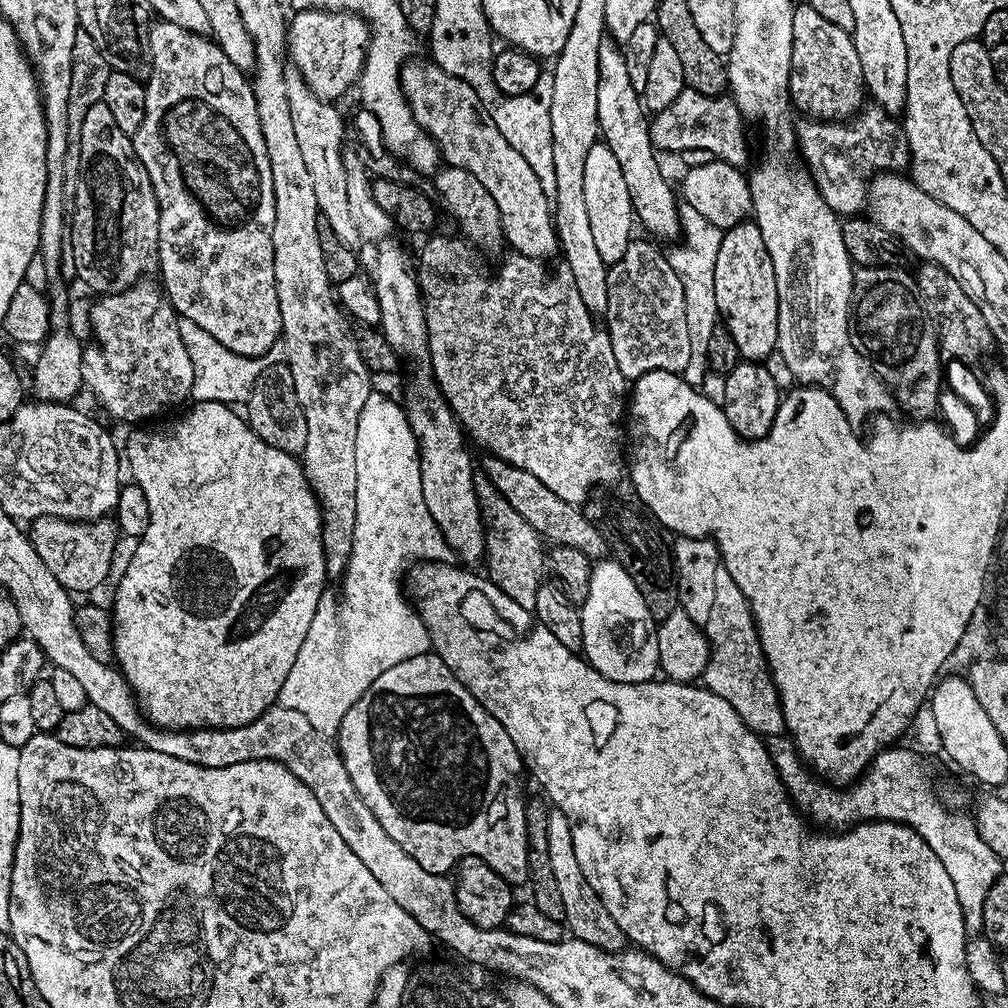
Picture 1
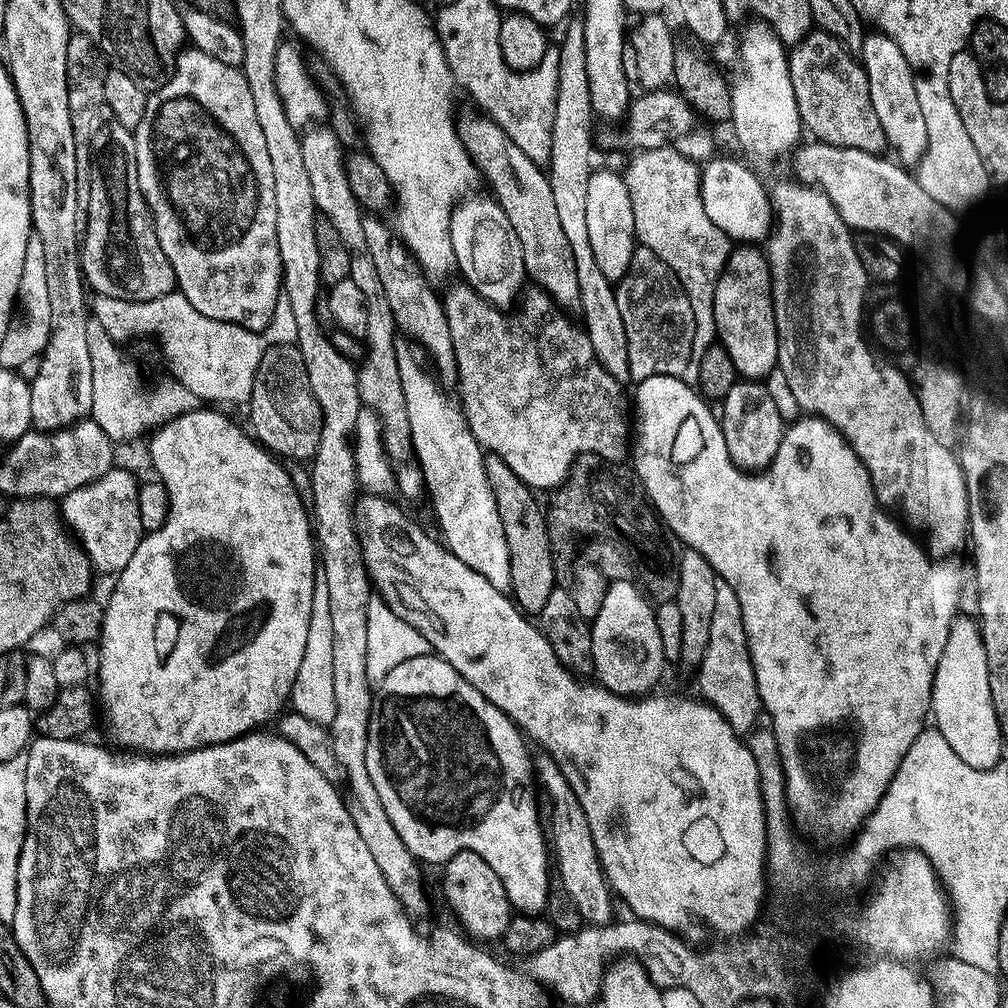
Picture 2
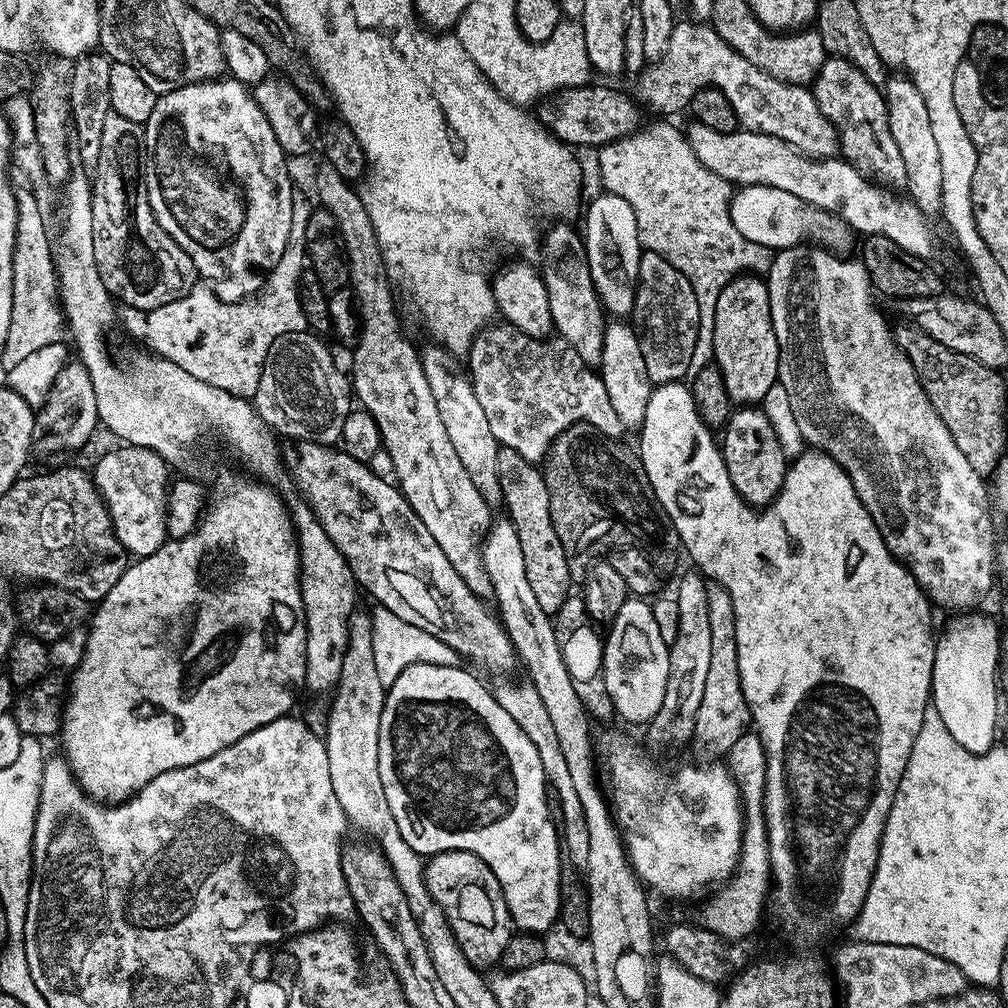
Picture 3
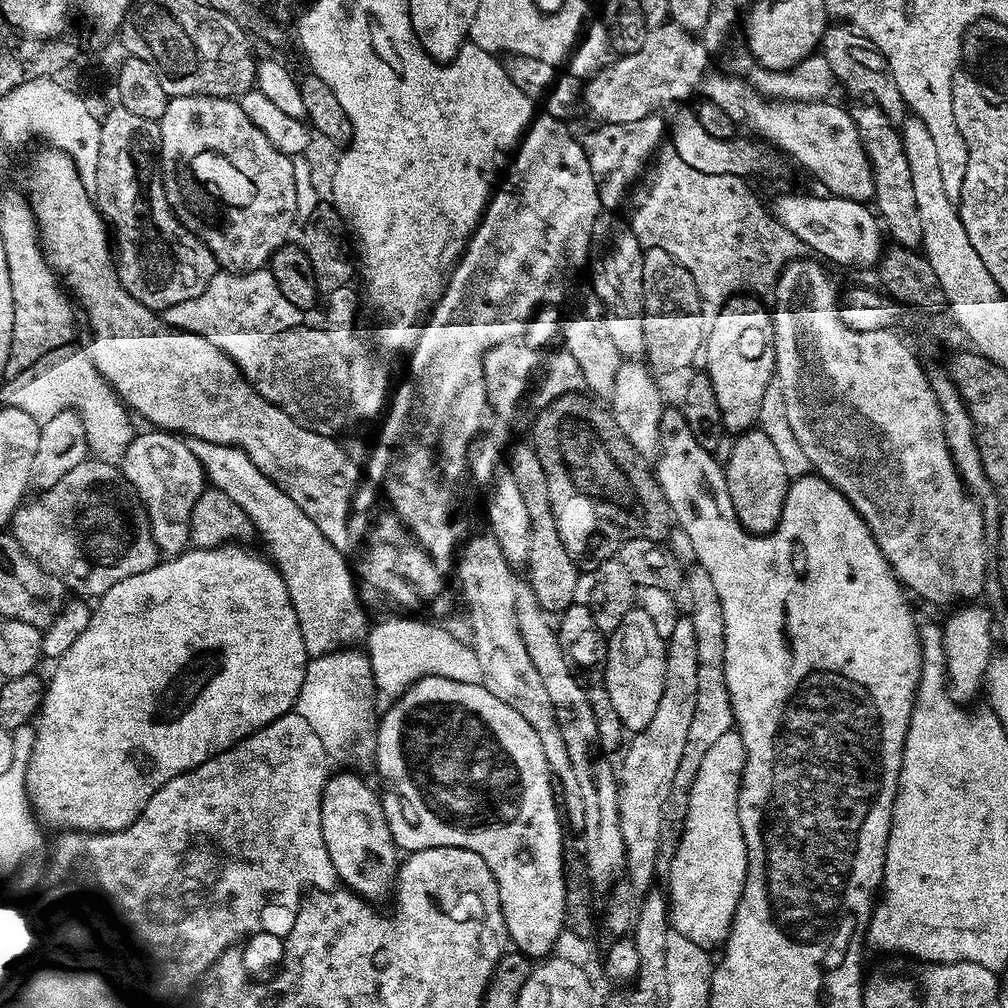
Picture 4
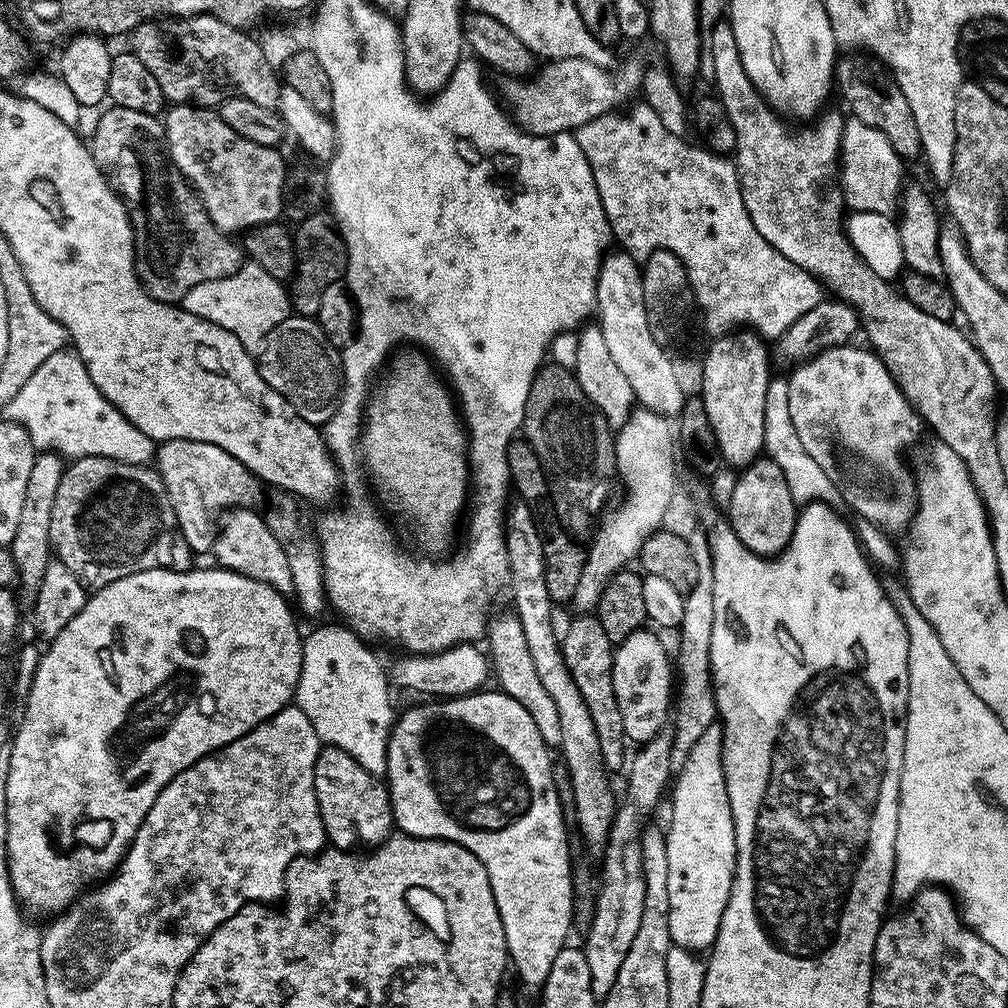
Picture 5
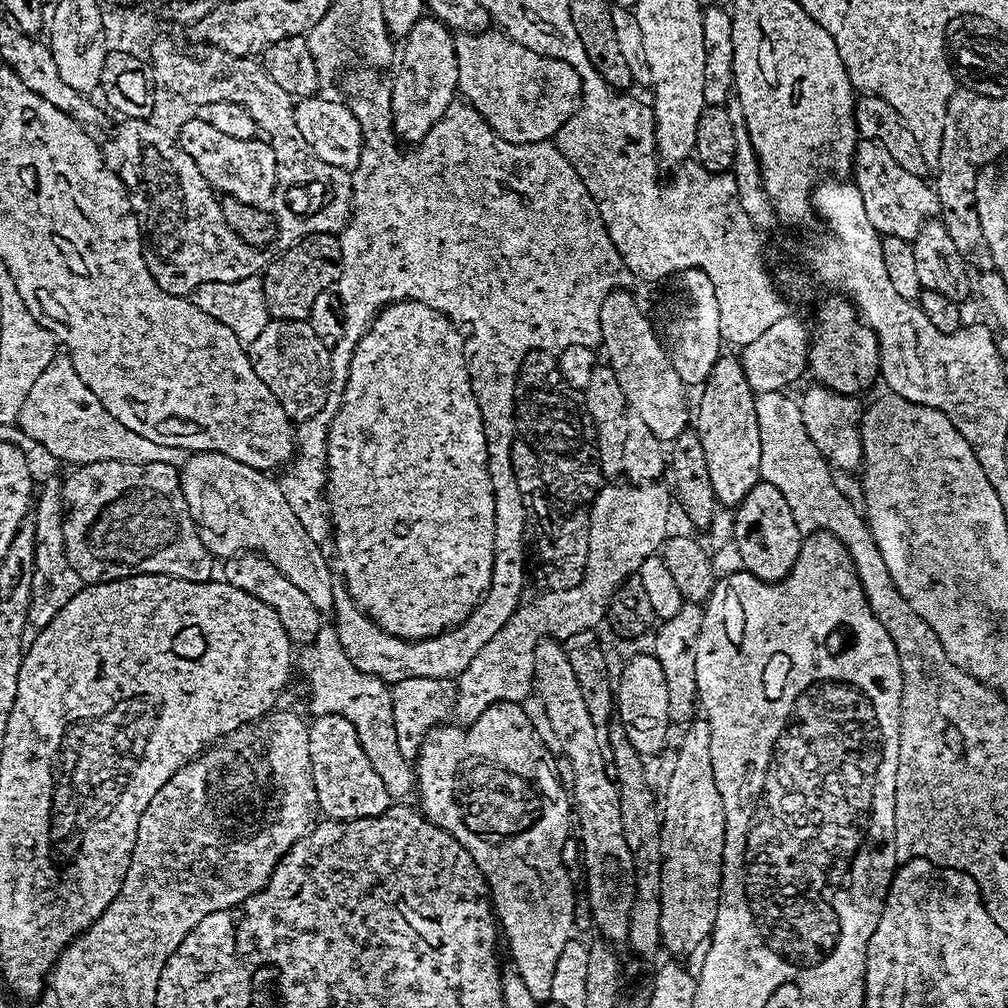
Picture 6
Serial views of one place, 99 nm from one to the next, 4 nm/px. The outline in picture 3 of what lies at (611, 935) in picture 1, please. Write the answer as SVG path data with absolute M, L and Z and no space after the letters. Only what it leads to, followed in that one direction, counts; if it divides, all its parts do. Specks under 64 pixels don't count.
M523 683L500 684L497 688L494 688L494 695L498 706L502 706L502 710L506 710L506 714L510 714L510 718L514 718L514 722L518 722L518 726L522 726L526 738L530 738L530 742L534 742L534 750L538 750L538 758L542 758L542 770L544 771L547 783L550 785L554 796L554 791L556 791L556 796L560 799L558 824L562 829L563 851L566 853L567 859L575 864L577 869L582 870L586 866L586 858L590 855L590 834L586 831L586 814L582 814L582 802L578 802L578 794L574 790L574 781L570 778L570 769L566 766L566 758L562 755L562 745L558 743L558 734L554 731L554 726L550 722L550 713L547 712L546 706L542 703L542 698L538 698L538 690L534 690L532 683Z

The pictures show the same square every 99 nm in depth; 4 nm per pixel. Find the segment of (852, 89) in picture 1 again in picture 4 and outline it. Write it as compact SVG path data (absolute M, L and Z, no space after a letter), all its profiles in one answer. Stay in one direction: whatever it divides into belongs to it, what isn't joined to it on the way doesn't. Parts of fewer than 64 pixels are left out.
M868 102L859 104L861 105L851 109L850 118L859 132L864 152L872 167L872 177L875 180L873 201L881 225L895 245L919 249L922 246L922 218L919 217L918 204L915 201L914 184L904 143L901 142L897 127L889 122L880 108Z

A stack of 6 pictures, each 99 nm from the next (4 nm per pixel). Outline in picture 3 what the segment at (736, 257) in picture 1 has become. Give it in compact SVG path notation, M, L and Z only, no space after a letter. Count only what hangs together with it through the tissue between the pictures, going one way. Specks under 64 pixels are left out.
M741 274L728 281L718 294L714 310L714 363L726 382L728 398L736 406L756 406L766 398L766 390L778 383L780 351L770 318L768 285L759 275Z

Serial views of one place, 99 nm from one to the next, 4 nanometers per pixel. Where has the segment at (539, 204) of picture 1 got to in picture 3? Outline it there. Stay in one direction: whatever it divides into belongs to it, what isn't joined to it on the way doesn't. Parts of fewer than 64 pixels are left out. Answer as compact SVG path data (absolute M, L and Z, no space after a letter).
M556 222L544 240L544 266L542 275L549 295L550 314L553 315L553 329L559 339L564 340L574 350L582 362L596 366L602 358L602 338L606 314L590 274L588 255L584 249L584 238L568 222Z

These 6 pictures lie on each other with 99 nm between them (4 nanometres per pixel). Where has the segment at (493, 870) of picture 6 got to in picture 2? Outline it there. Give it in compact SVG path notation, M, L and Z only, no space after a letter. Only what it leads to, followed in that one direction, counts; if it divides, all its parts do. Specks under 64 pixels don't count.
M435 654L424 655L410 658L394 670L390 670L379 683L375 685L374 695L372 697L372 713L368 723L368 741L366 742L366 770L370 773L370 782L374 782L374 790L378 790L378 798L382 798L382 806L386 810L386 818L398 830L398 838L416 857L417 861L425 865L437 864L443 865L445 862L457 856L459 852L473 852L478 854L498 874L502 886L508 895L508 902L513 909L520 914L540 914L548 907L548 890L550 881L548 881L548 868L550 872L550 848L546 843L546 832L540 829L540 816L536 813L536 792L532 789L532 780L534 784L534 760L528 757L528 748L524 745L525 737L519 728L513 724L512 719L498 706L494 706L454 666L447 664L442 657Z

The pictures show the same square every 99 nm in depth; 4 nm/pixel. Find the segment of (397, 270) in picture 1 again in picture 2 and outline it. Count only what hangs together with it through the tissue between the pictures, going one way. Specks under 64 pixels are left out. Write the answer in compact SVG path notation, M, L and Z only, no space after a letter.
M407 338L397 339L396 357L398 374L402 378L404 409L408 419L406 432L407 435L412 435L412 448L416 451L417 460L415 463L423 477L426 496L432 499L432 512L440 523L439 535L442 537L442 543L454 554L454 558L458 558L458 562L466 562L466 566L482 574L482 578L486 578L490 586L494 586L502 594L507 593L512 587L512 559L502 526L500 506L496 502L496 493L490 480L488 484L488 472L484 469L485 449L481 448L474 438L468 420L458 407L457 401L455 399L452 401L444 393L447 391L442 387L439 379L426 367L425 357L418 351L417 345Z

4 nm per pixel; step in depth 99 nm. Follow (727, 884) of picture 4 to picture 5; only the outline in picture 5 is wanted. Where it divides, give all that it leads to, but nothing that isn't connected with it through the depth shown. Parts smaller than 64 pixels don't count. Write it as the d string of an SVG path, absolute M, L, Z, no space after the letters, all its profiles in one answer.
M708 722L703 725L704 728L696 736L696 741L688 748L688 757L684 760L684 765L679 765L678 771L674 776L674 783L670 788L670 796L672 792L672 821L666 827L666 859L669 875L669 893L670 893L670 938L673 945L677 948L689 950L711 949L716 941L716 935L720 929L720 919L726 910L726 902L730 898L730 890L732 889L732 879L736 873L736 831L734 830L734 818L730 810L730 798L726 794L726 778L724 777L724 726L719 722Z

